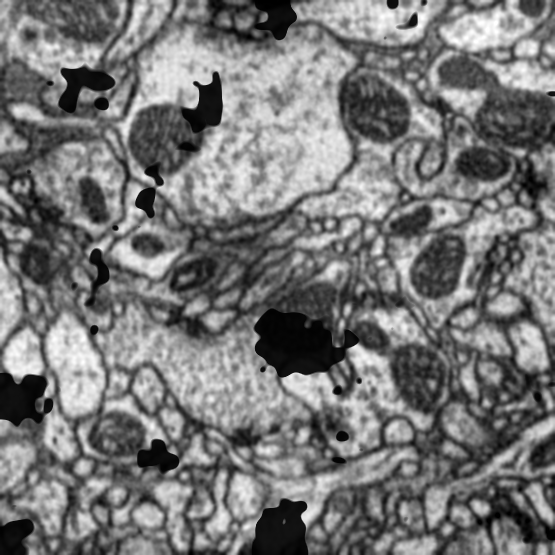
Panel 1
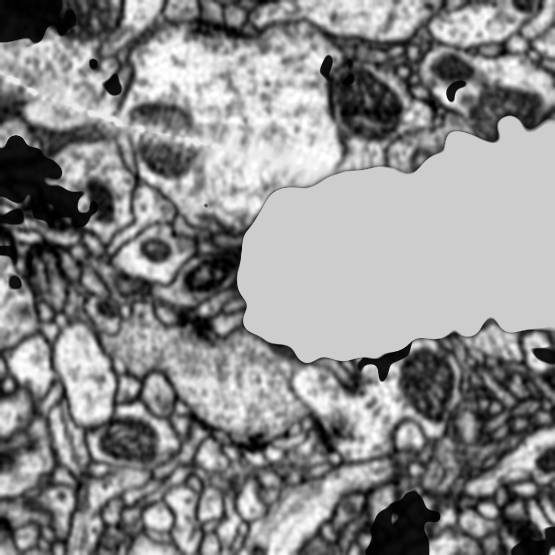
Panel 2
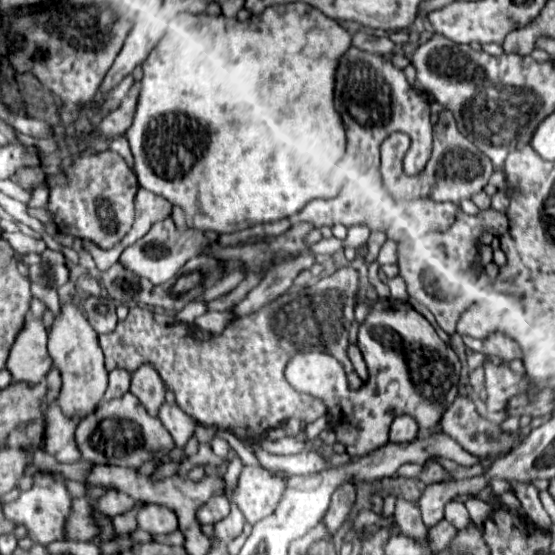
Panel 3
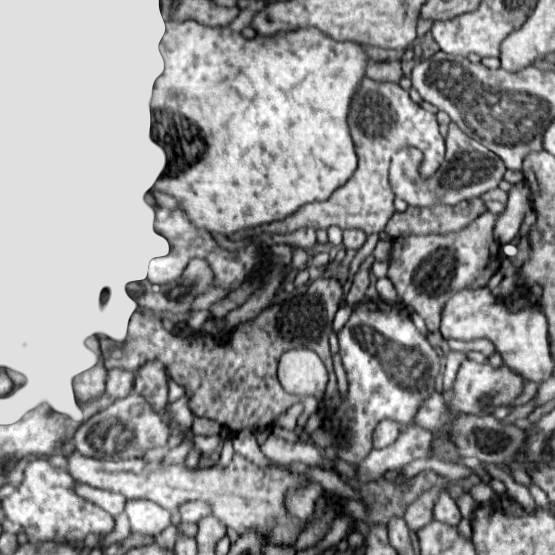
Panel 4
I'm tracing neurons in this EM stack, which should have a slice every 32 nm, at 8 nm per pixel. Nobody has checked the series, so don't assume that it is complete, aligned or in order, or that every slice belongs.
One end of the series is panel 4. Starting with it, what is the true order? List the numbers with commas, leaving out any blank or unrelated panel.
4, 3, 1, 2

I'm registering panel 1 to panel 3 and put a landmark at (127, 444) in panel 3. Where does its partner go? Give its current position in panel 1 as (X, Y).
(124, 441)

